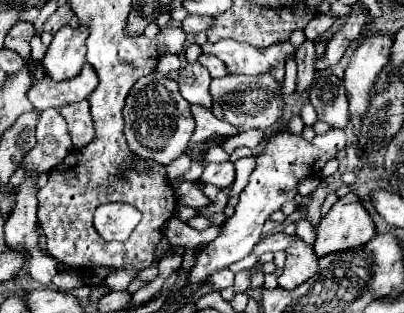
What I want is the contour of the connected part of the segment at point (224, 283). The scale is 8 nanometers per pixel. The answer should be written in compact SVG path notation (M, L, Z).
M226 268L226 270L220 270L216 272L216 276L210 278L210 284L216 288L216 290L222 290L222 288L228 288L234 284L234 274Z

